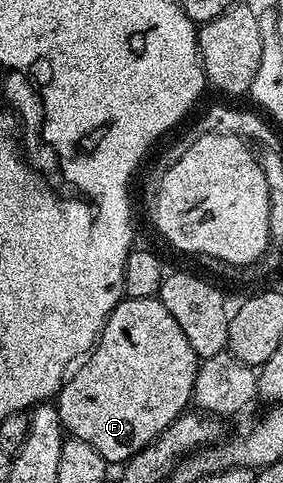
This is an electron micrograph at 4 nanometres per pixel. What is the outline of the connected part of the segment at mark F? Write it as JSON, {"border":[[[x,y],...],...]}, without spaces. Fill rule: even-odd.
{"border":[[[124,297],[120,299],[119,303],[111,311],[111,316],[107,318],[107,324],[103,327],[103,331],[99,334],[99,342],[91,348],[86,358],[70,372],[69,378],[59,388],[57,406],[64,432],[72,439],[85,441],[85,445],[93,445],[93,449],[97,449],[97,453],[101,453],[101,457],[109,465],[123,463],[126,459],[131,459],[138,451],[148,447],[178,415],[182,415],[188,410],[195,394],[195,378],[199,372],[200,362],[199,356],[193,353],[193,345],[189,345],[185,333],[181,333],[181,325],[177,325],[177,321],[173,321],[169,309],[165,309],[165,305],[158,297],[153,299],[128,299]]]}

